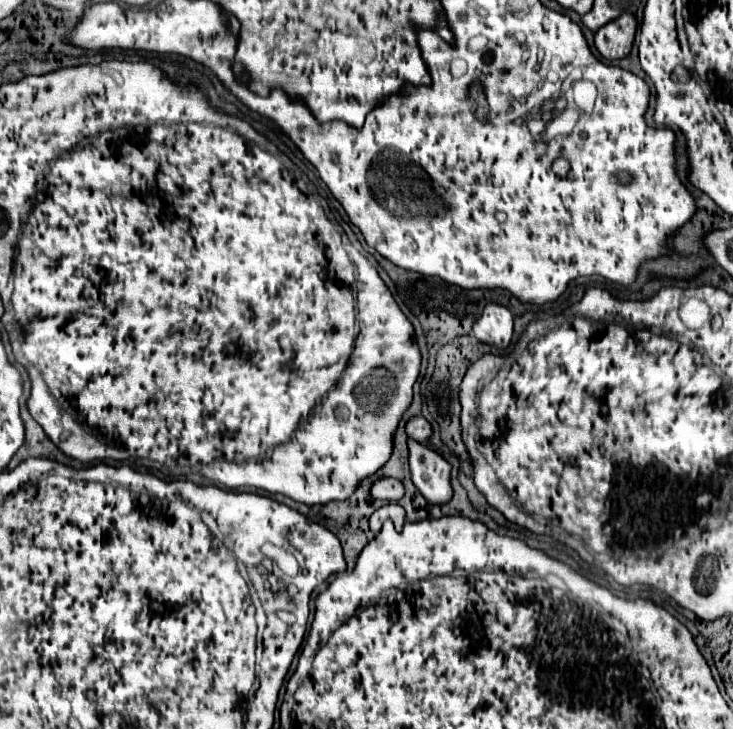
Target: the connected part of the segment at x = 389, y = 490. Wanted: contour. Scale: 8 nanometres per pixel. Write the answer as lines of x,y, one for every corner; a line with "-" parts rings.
380,478
372,484
372,498
388,500
388,502
398,502
404,494
404,486
396,478

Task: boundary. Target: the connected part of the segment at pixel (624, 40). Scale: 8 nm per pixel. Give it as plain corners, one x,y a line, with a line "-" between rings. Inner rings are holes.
622,14
614,22
602,26
594,36
594,46
606,60
622,60
628,56
636,34
636,18
632,14

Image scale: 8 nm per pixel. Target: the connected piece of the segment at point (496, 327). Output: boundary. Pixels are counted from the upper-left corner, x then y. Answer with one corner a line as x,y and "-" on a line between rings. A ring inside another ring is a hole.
486,304
482,316
474,322
472,332
480,342
506,348
512,340
512,314
506,306
502,304

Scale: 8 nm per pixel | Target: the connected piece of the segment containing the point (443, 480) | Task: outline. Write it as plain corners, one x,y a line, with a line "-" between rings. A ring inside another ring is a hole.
408,440
412,482
420,494
432,504
444,504
452,498
450,464
432,448

